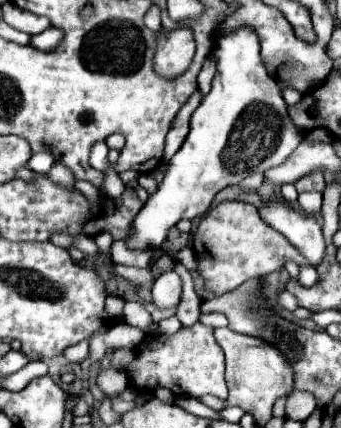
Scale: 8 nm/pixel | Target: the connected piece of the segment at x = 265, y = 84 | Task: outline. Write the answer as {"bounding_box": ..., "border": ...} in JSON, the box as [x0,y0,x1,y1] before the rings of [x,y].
{"bounding_box":[126,27,304,249],"border":[[[250,27],[220,37],[214,57],[218,61],[218,73],[212,81],[212,91],[194,111],[190,133],[180,151],[166,165],[158,191],[148,197],[134,217],[126,239],[128,249],[158,249],[176,221],[202,217],[218,191],[228,185],[238,185],[256,171],[264,173],[284,163],[304,137],[304,131],[296,129],[288,117],[278,83],[266,73],[260,61],[258,37]]]}

